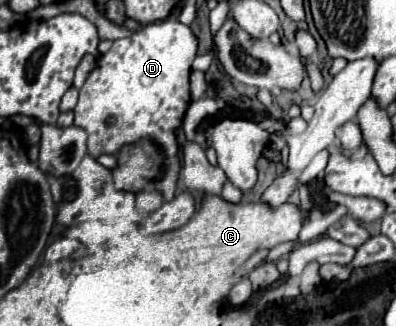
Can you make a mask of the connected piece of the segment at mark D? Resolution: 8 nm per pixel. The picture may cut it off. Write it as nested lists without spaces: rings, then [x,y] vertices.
[[[166,20],[164,24],[148,24],[130,38],[114,40],[112,48],[102,54],[96,68],[80,88],[80,98],[74,108],[74,124],[88,132],[88,154],[116,154],[120,146],[134,144],[144,136],[152,136],[166,154],[166,176],[156,182],[156,188],[170,202],[178,178],[178,144],[174,130],[182,124],[190,104],[188,76],[196,58],[198,40],[186,24]]]

